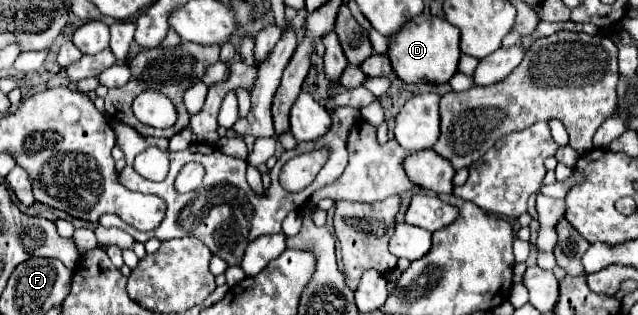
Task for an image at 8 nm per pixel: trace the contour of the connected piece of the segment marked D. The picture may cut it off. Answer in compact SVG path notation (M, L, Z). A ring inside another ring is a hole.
M417 16L417 20L407 22L397 36L389 42L389 60L393 64L395 74L403 82L429 82L429 84L445 84L457 72L461 58L459 50L459 30L439 16Z

